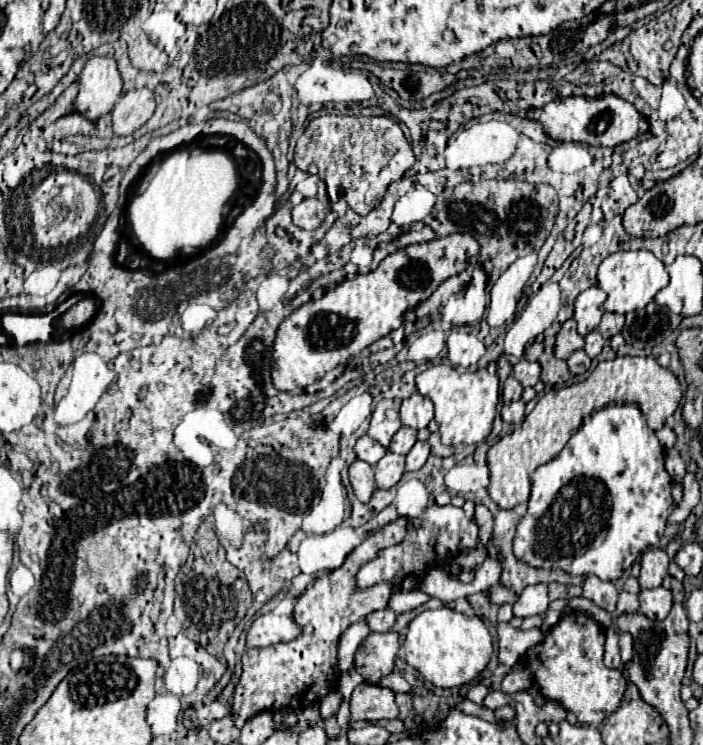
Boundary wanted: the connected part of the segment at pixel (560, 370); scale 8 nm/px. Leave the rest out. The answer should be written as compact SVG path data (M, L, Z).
M544 350L544 354L538 358L540 366L542 366L542 376L540 380L544 384L564 384L568 382L570 378L570 372L568 372L568 366L566 366L566 360L560 360L552 354L552 350Z

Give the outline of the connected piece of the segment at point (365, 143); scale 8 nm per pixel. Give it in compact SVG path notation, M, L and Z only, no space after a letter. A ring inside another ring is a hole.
M320 116L314 118L298 138L294 162L300 170L320 174L330 198L334 190L358 214L368 214L380 204L386 188L400 180L414 164L414 154L396 120L386 116Z

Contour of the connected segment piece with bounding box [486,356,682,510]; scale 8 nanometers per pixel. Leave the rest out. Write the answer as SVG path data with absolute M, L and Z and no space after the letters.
M616 358L606 360L596 366L596 370L578 384L566 388L548 390L536 404L536 408L524 418L518 432L500 438L486 454L490 466L490 498L504 510L514 508L528 500L530 496L530 474L548 460L556 458L558 452L566 446L570 436L583 424L585 415L608 404L636 404L652 430L660 430L664 420L674 414L682 398L678 378L668 370L656 364L656 358Z

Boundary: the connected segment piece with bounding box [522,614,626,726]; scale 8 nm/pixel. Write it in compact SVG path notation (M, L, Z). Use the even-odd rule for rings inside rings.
M584 614L562 618L546 636L546 640L528 650L522 662L532 668L534 682L544 692L544 698L560 702L566 710L574 712L584 726L600 726L612 714L624 696L626 680L620 670L610 670L602 664L604 656L604 628Z

